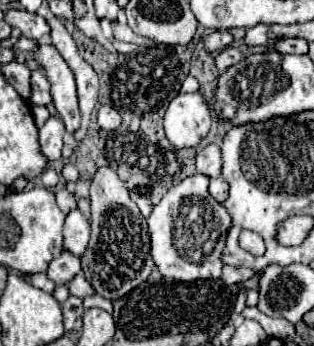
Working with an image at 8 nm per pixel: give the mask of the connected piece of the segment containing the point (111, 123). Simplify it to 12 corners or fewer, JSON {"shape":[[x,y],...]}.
{"shape":[[101,105],[99,127],[115,131],[121,115],[113,107]]}

